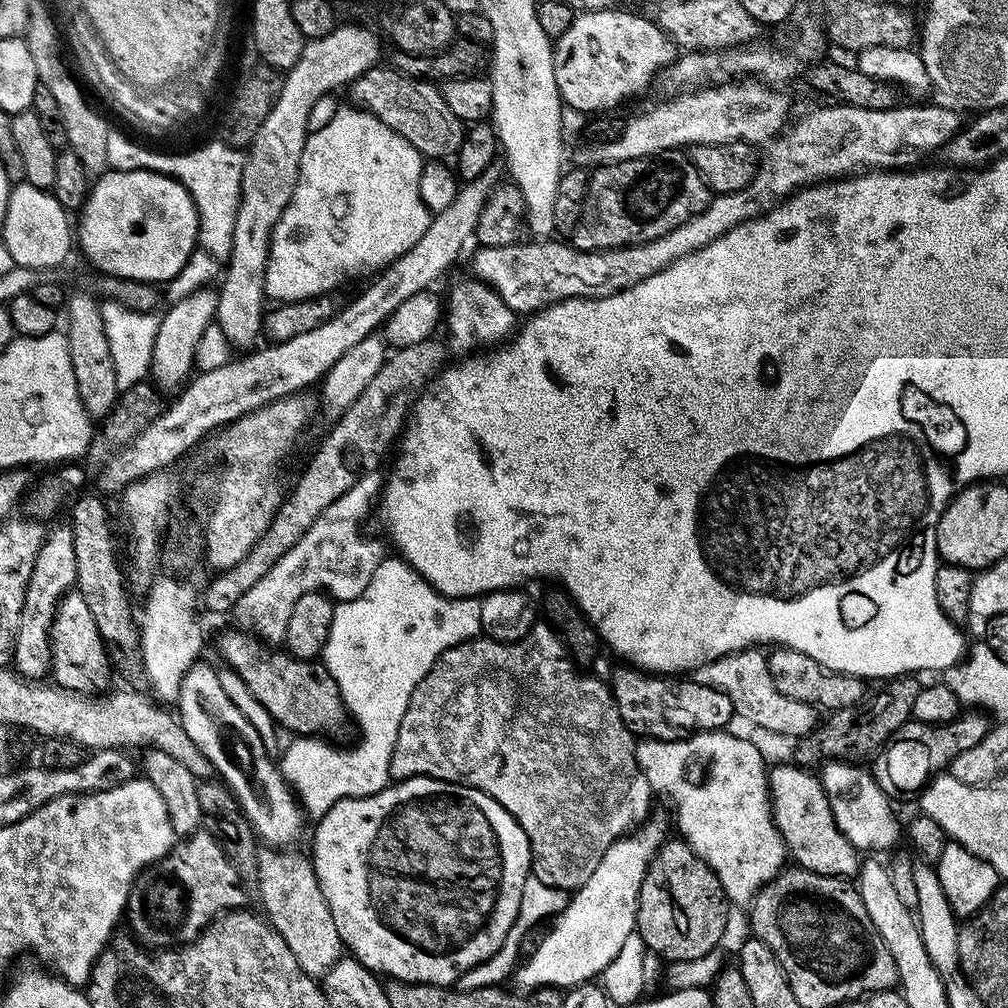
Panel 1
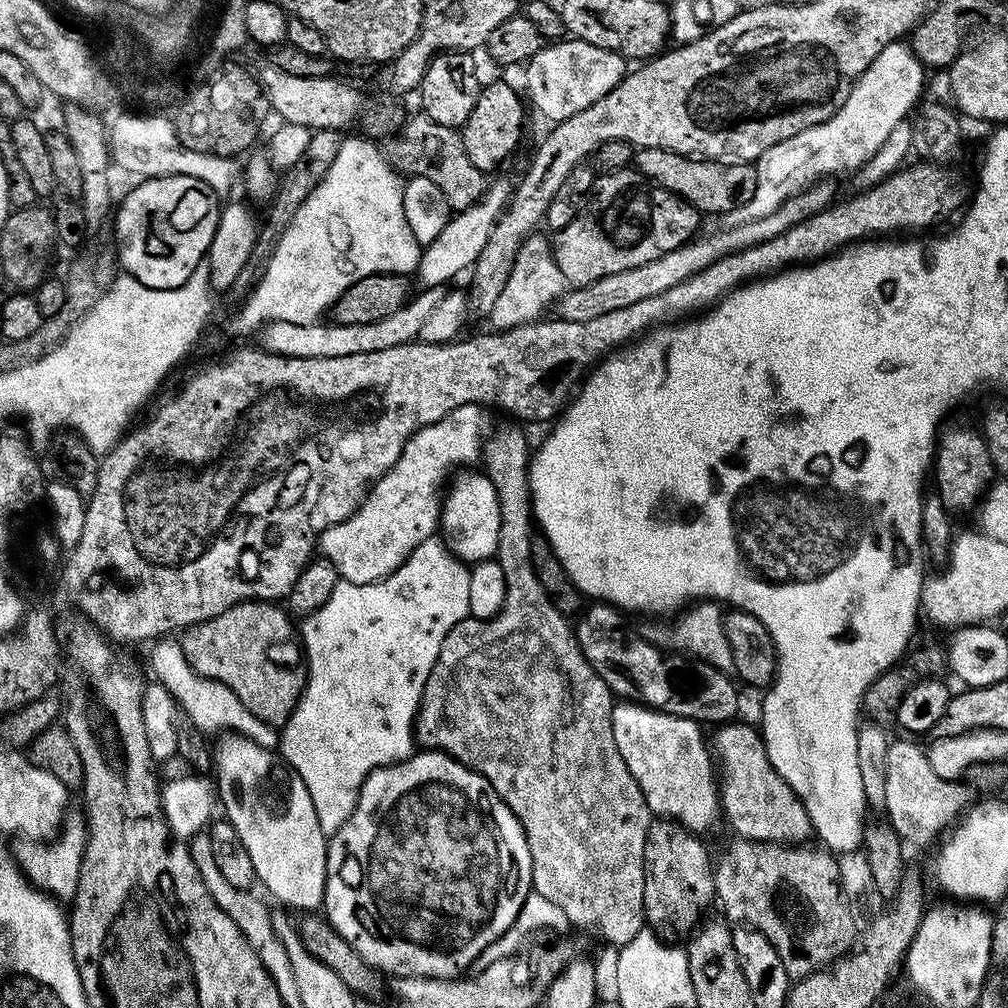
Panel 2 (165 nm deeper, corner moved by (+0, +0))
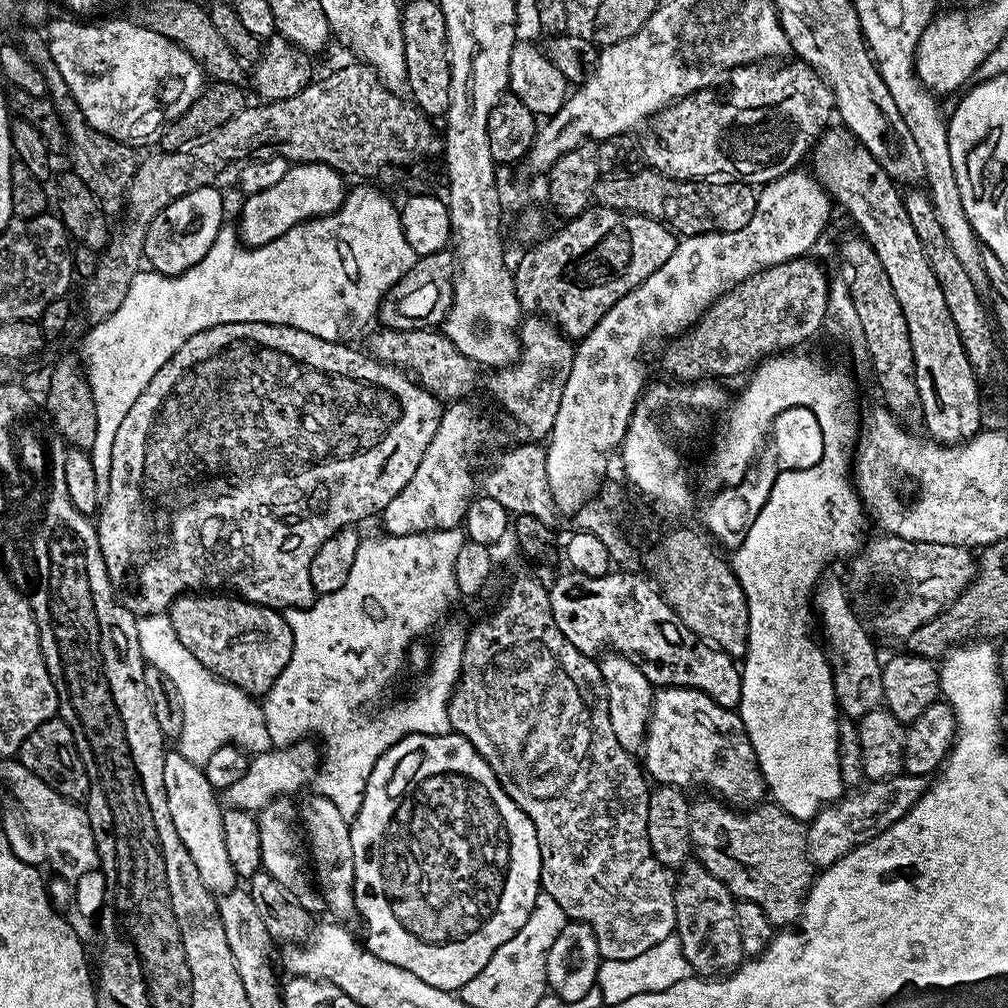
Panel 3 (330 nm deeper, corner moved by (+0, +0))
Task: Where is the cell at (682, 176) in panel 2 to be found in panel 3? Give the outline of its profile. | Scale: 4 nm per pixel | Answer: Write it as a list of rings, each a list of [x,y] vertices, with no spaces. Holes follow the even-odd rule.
[[[655,170],[632,172],[629,176],[606,176],[596,182],[595,203],[602,208],[637,212],[667,224],[681,237],[742,229],[754,214],[757,189],[747,182],[675,180]]]

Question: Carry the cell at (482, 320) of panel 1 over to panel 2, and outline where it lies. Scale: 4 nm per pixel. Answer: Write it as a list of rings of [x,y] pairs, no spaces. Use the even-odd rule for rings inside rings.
[[[504,428],[487,437],[482,444],[482,460],[488,463],[486,475],[488,481],[494,486],[498,506],[500,507],[500,529],[498,530],[498,546],[496,547],[495,559],[502,566],[502,574],[506,577],[506,602],[502,602],[502,610],[498,610],[496,616],[488,620],[467,619],[458,622],[450,634],[442,642],[438,650],[438,658],[430,670],[430,678],[426,678],[426,686],[422,690],[420,708],[416,712],[414,725],[414,736],[420,740],[425,749],[445,752],[459,764],[465,764],[470,770],[474,770],[506,802],[506,806],[518,818],[522,830],[526,834],[526,842],[530,850],[530,862],[532,863],[532,886],[531,891],[535,895],[554,902],[566,914],[569,925],[577,924],[580,928],[589,928],[601,936],[605,945],[622,945],[630,942],[634,934],[638,934],[646,927],[644,918],[644,847],[646,846],[646,834],[648,826],[654,817],[648,811],[648,803],[638,786],[634,782],[634,774],[622,762],[622,754],[618,754],[618,742],[614,742],[614,726],[612,725],[612,710],[614,707],[614,693],[608,689],[606,682],[598,678],[594,666],[586,662],[582,650],[576,641],[576,633],[573,625],[569,623],[564,615],[552,605],[552,600],[542,590],[542,582],[538,582],[538,574],[532,565],[530,558],[530,546],[534,535],[534,517],[532,515],[532,489],[528,487],[528,466],[530,463],[530,447],[524,432],[520,428]]]

